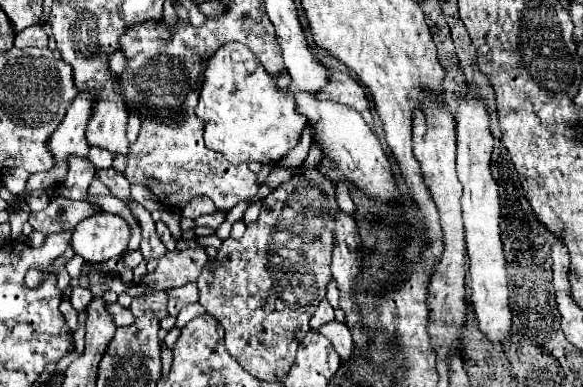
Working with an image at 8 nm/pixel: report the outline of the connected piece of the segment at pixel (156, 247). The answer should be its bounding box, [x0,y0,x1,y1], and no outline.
[125,199,167,261]

